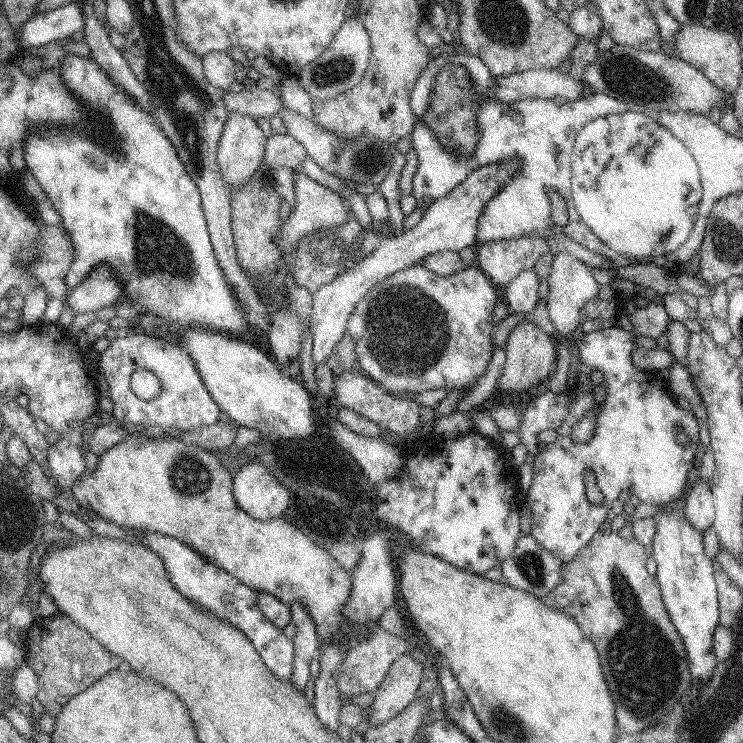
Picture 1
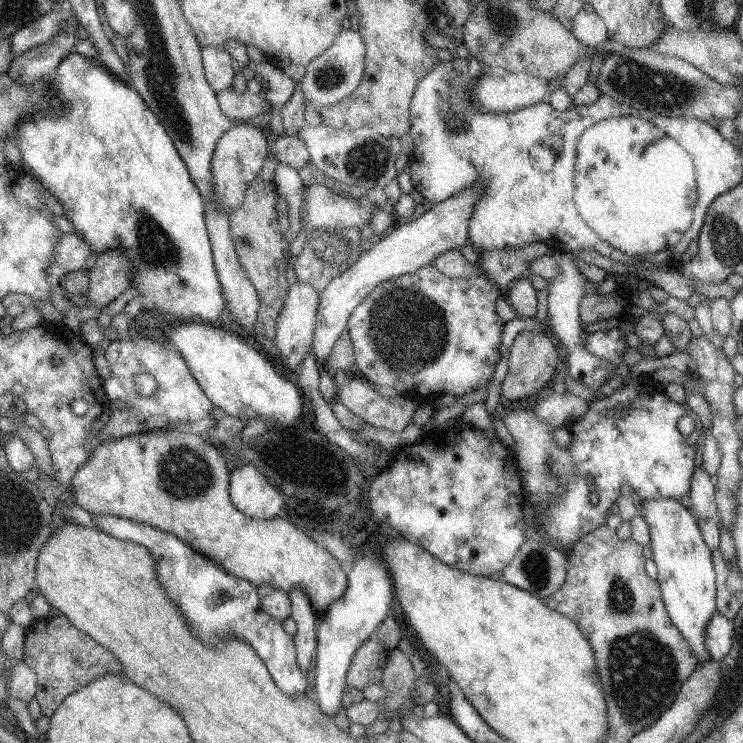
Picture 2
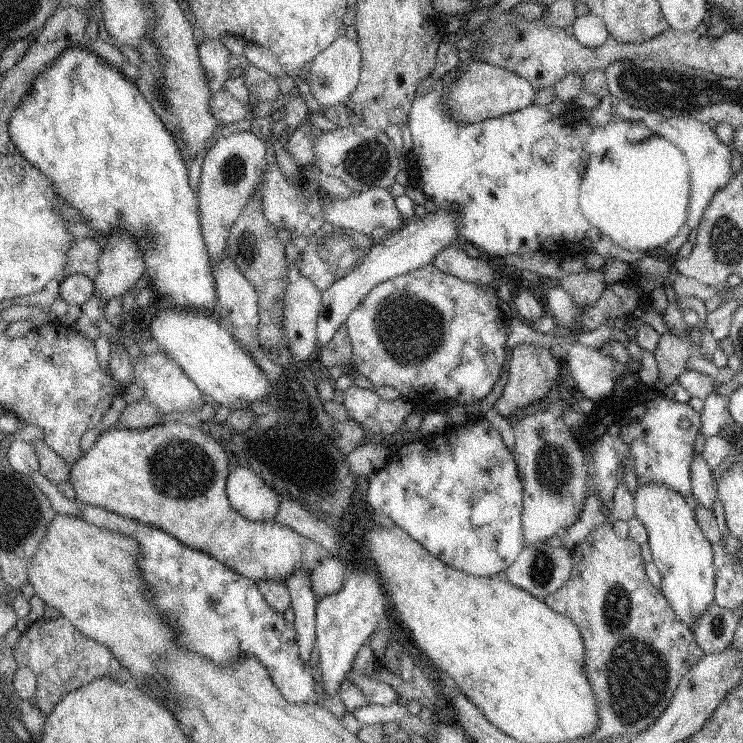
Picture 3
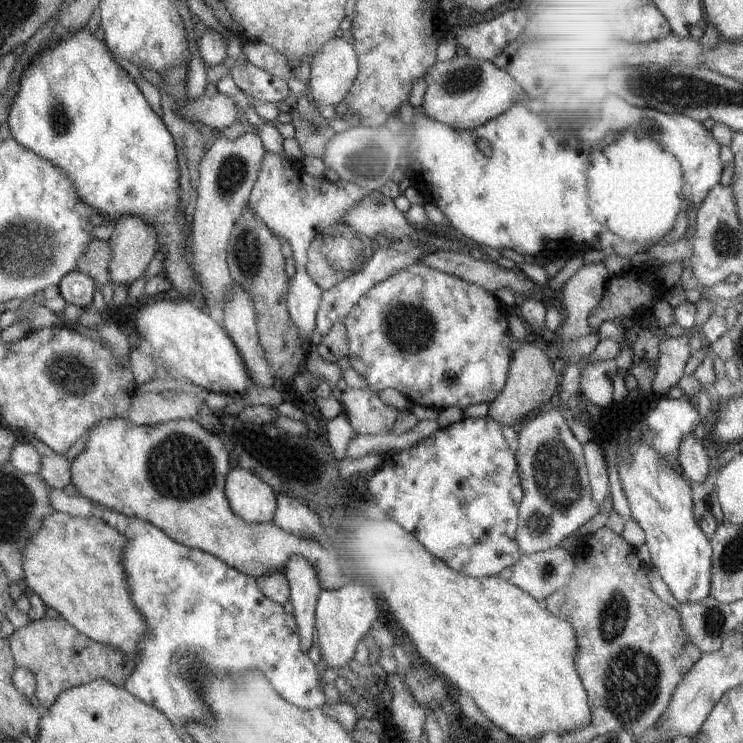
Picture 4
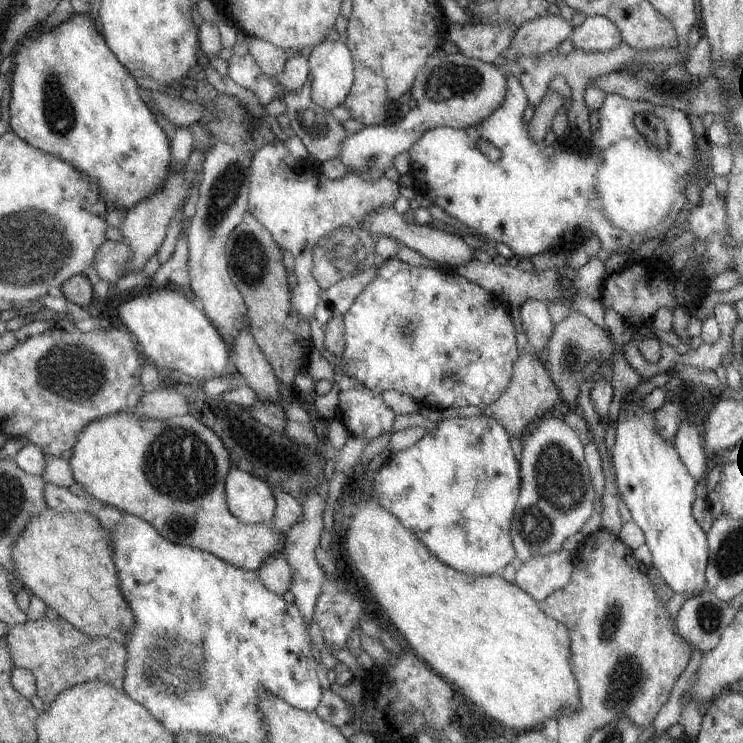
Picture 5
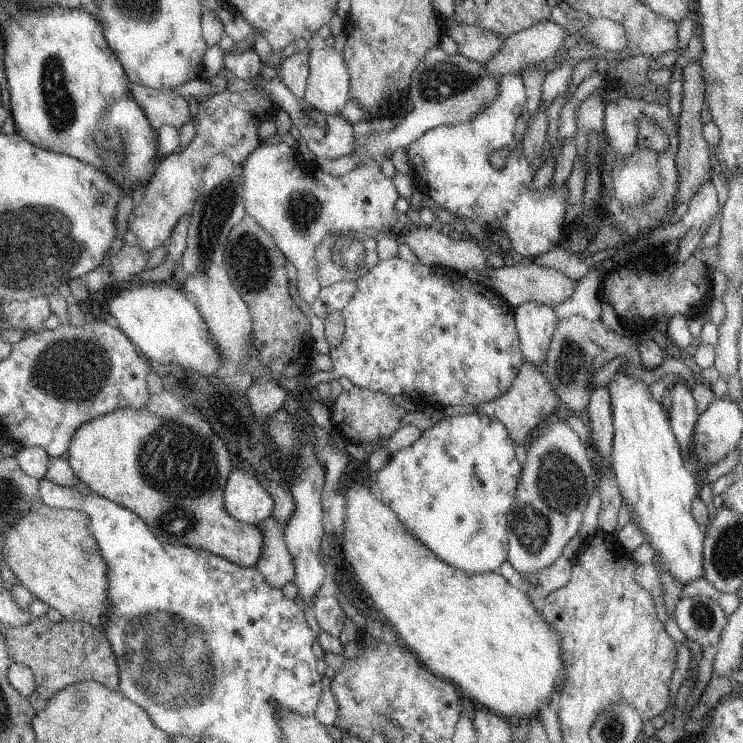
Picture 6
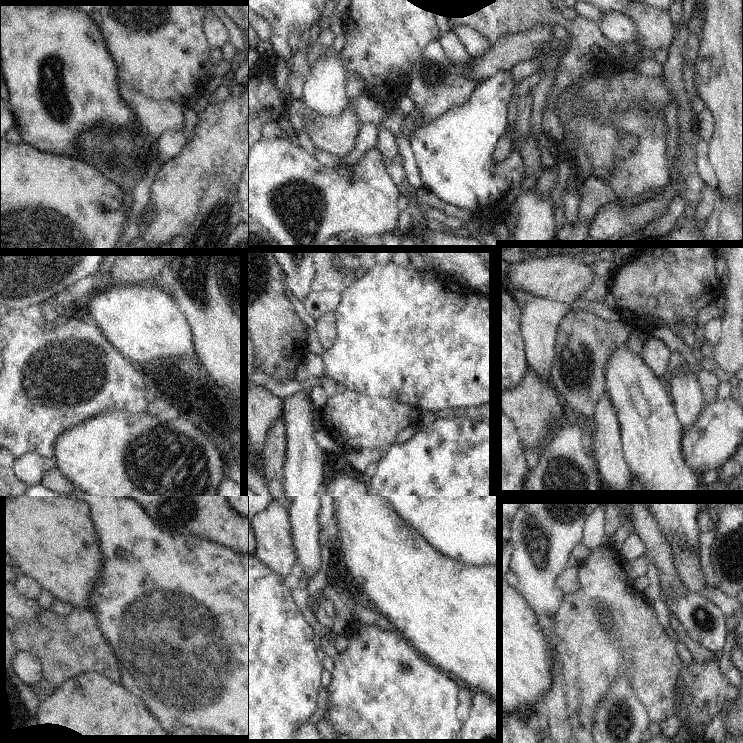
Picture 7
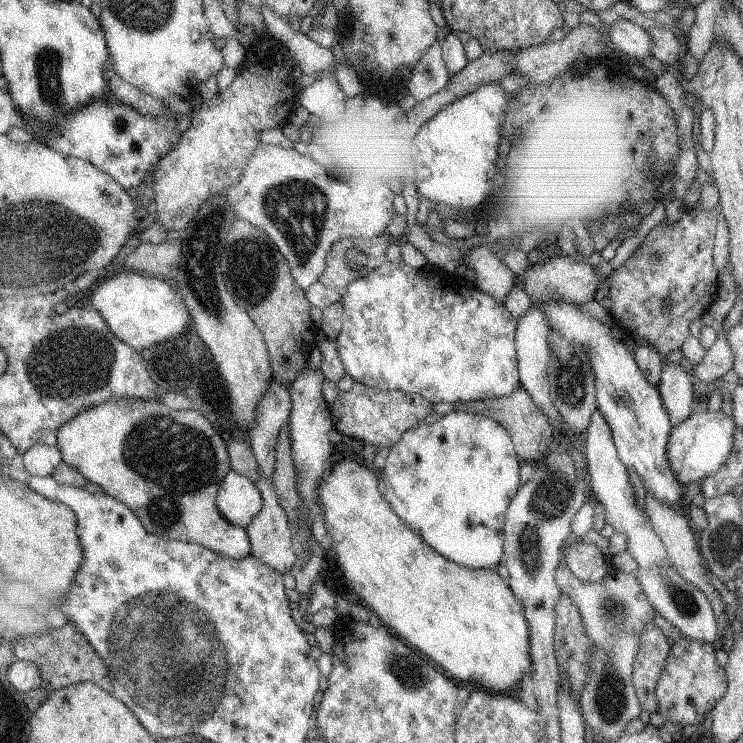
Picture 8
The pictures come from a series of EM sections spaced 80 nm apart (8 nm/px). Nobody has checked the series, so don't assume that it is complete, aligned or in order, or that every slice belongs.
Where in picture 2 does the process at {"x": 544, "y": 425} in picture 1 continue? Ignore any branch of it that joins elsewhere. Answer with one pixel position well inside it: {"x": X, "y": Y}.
{"x": 556, "y": 408}

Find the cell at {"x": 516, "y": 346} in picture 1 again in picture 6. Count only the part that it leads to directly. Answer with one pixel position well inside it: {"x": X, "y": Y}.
{"x": 525, "y": 408}

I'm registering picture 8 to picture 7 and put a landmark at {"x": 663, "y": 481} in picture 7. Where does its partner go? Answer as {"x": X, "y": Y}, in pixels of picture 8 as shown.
{"x": 657, "y": 487}

